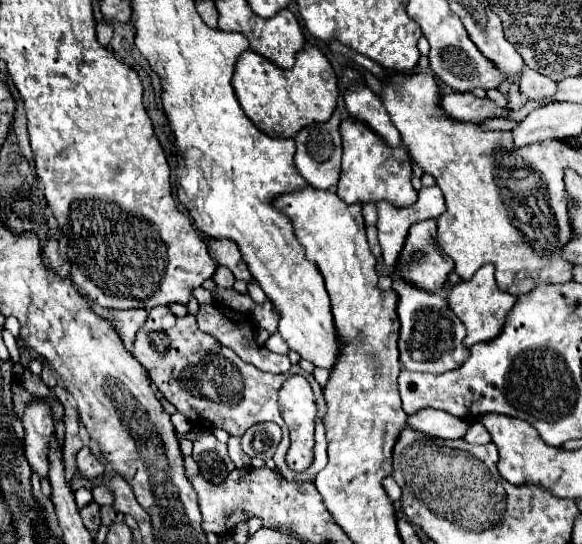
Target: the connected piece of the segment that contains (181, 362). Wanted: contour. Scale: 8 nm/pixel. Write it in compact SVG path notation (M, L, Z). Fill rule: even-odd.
M153 307L143 327L137 331L131 351L133 357L147 369L149 379L163 393L163 397L169 403L173 403L177 411L183 413L193 427L203 429L219 427L233 437L241 437L255 423L273 421L282 430L282 440L273 456L277 471L287 481L313 481L315 475L327 465L327 441L323 433L325 399L321 387L313 381L313 377L307 375L299 365L291 365L291 369L281 375L259 371L257 367L241 361L231 349L223 347L209 333L203 333L197 327L195 315L175 317L171 327L167 327L165 319L169 315L171 315L169 307ZM291 375L305 375L311 381L315 401L319 403L315 429L315 461L305 473L293 473L287 469L285 456L290 445L289 430L277 409L277 393Z

